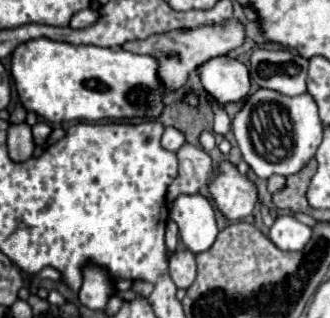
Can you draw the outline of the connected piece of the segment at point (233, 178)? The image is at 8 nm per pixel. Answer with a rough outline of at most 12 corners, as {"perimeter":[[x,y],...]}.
{"perimeter":[[221,163],[209,193],[231,221],[247,217],[257,189]]}

